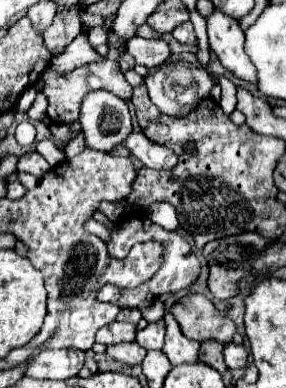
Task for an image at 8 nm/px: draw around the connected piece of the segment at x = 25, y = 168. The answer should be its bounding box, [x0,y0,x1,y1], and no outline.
[18,152,50,178]

